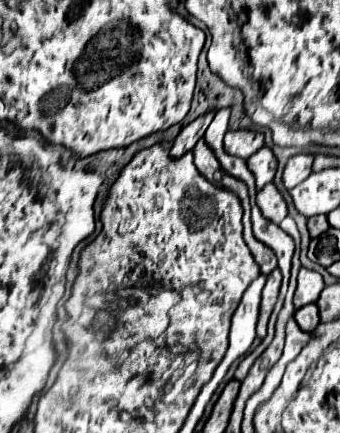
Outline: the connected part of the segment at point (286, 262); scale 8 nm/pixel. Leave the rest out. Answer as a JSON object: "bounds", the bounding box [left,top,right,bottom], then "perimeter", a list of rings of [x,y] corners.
{"bounds":[242,179,294,301],"perimeter":[[[242,179],[248,185],[250,191],[250,203],[252,203],[252,227],[254,227],[254,235],[258,241],[262,241],[264,245],[268,245],[270,249],[274,249],[276,257],[278,257],[278,267],[282,269],[282,287],[280,287],[280,301],[286,295],[286,287],[288,287],[288,279],[290,279],[290,265],[292,265],[292,255],[294,255],[294,239],[282,231],[276,223],[270,223],[264,219],[264,215],[258,211],[256,203],[254,203],[254,179]]]}

